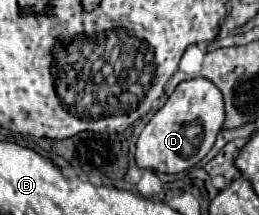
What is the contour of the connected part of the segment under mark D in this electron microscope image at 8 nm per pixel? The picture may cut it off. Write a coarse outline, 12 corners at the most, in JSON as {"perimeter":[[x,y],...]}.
{"perimeter":[[182,82],[136,142],[144,170],[180,174],[214,146],[220,90]]}

